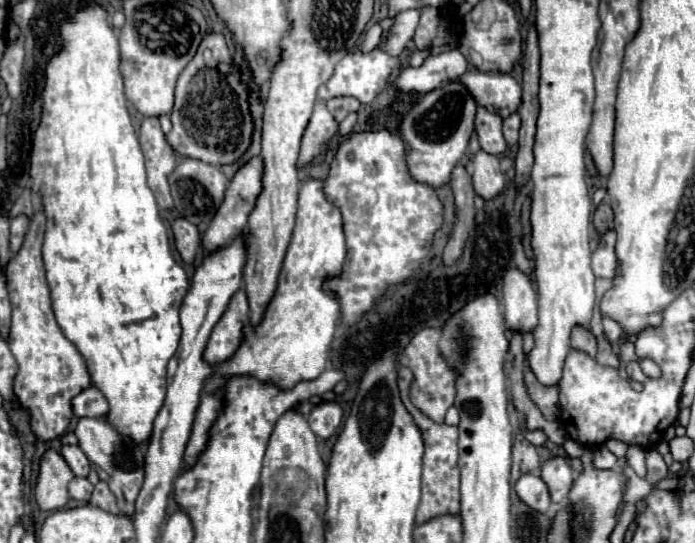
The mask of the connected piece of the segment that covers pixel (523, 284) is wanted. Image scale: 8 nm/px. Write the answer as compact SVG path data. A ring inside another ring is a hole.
M519 268L507 270L503 278L505 324L515 332L531 332L537 326L537 294L531 278Z

